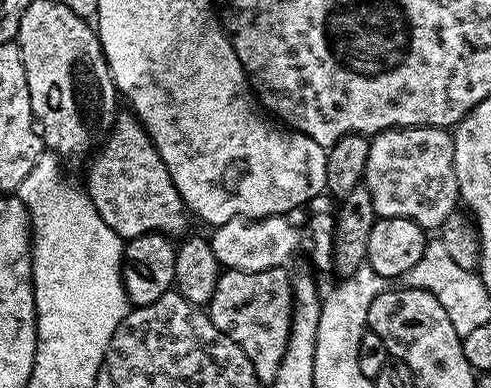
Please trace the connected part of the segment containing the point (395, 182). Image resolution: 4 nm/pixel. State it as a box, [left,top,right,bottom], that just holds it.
[365,127,459,229]

